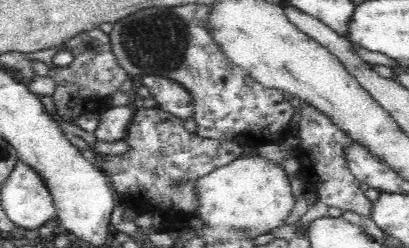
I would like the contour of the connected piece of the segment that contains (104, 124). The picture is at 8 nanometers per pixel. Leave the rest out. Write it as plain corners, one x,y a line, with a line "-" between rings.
112,106
100,115
97,129
94,131
98,139
109,142
121,142
133,114
129,106

